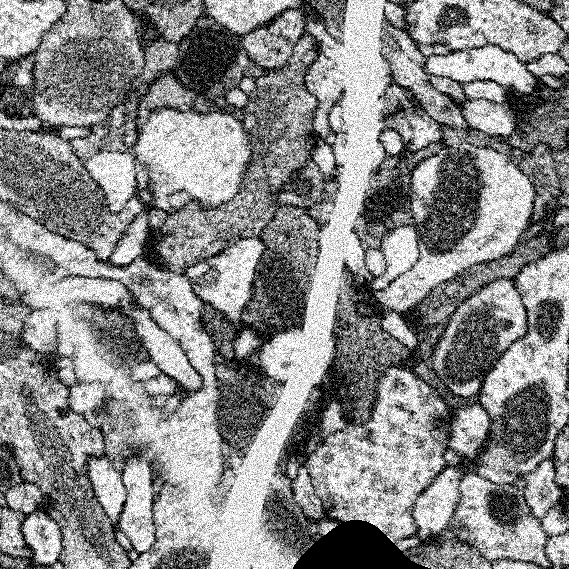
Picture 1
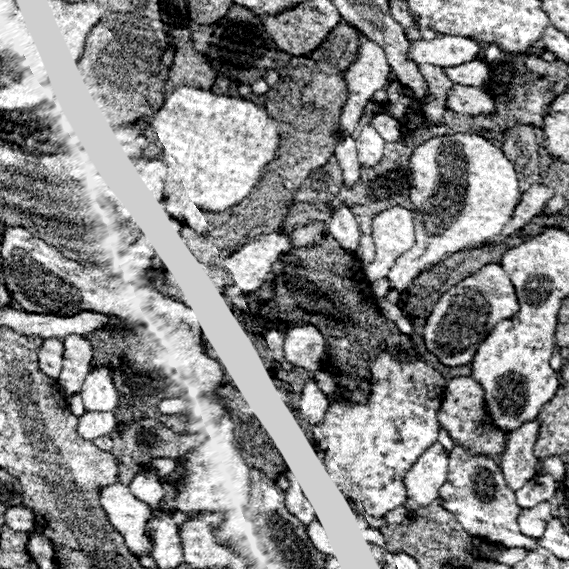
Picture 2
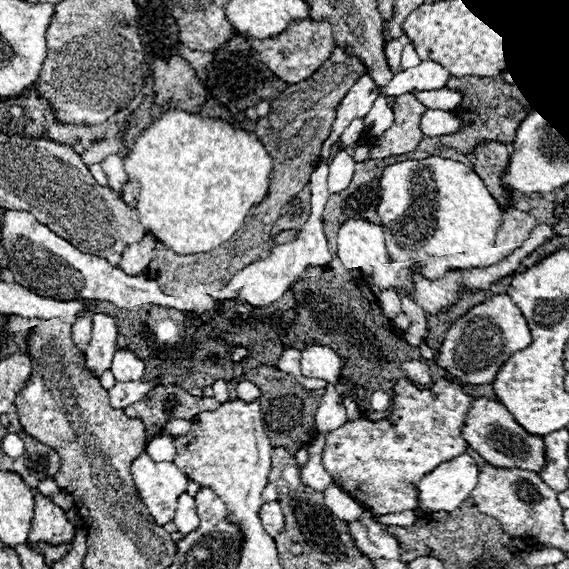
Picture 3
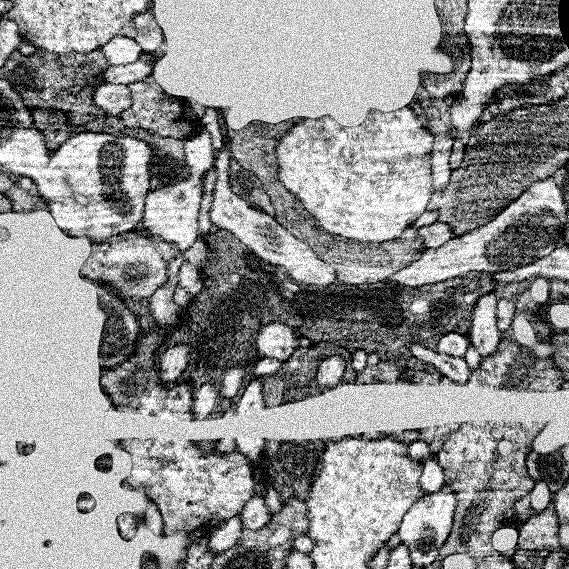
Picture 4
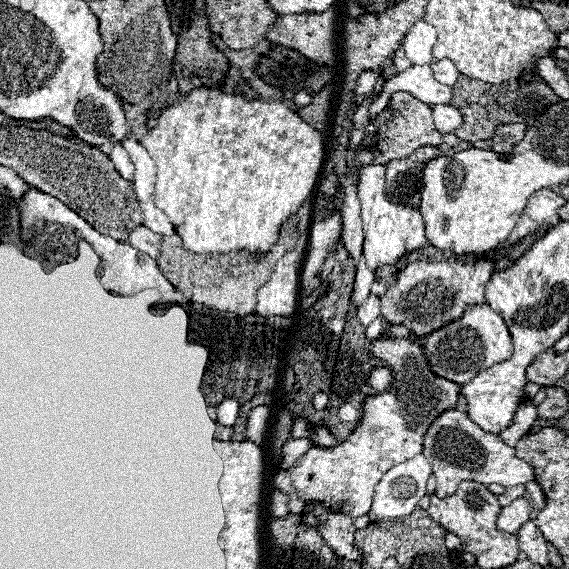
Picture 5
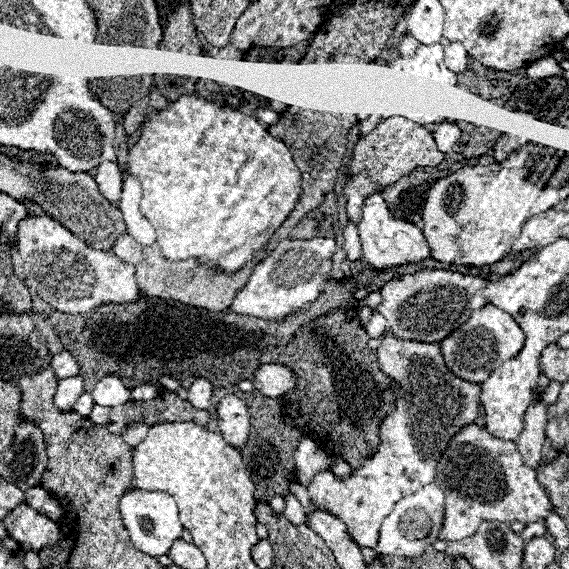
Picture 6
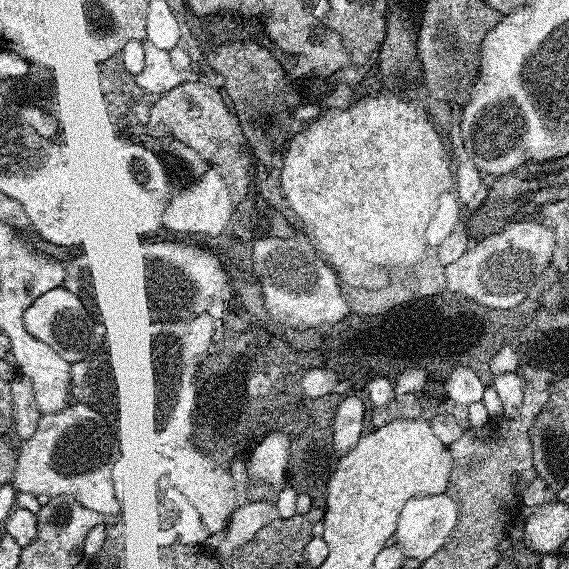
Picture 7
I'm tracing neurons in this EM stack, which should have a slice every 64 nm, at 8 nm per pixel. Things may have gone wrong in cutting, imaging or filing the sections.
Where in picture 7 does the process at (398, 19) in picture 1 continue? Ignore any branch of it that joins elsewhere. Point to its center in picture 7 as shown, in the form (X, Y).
(179, 61)

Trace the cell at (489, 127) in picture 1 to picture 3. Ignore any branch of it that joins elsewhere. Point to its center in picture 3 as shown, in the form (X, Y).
(433, 123)

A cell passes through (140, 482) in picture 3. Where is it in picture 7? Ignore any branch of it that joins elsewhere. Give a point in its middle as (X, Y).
(422, 527)

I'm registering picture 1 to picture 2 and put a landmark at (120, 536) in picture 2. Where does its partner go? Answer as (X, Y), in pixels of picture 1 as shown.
(109, 519)

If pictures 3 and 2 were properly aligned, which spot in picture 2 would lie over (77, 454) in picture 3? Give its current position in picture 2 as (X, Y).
(45, 484)

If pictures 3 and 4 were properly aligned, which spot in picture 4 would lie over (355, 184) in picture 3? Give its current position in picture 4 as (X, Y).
(181, 157)

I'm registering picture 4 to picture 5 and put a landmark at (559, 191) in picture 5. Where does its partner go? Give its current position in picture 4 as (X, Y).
(7, 181)

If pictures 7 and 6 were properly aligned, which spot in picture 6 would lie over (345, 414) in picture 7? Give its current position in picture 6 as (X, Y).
(237, 412)

